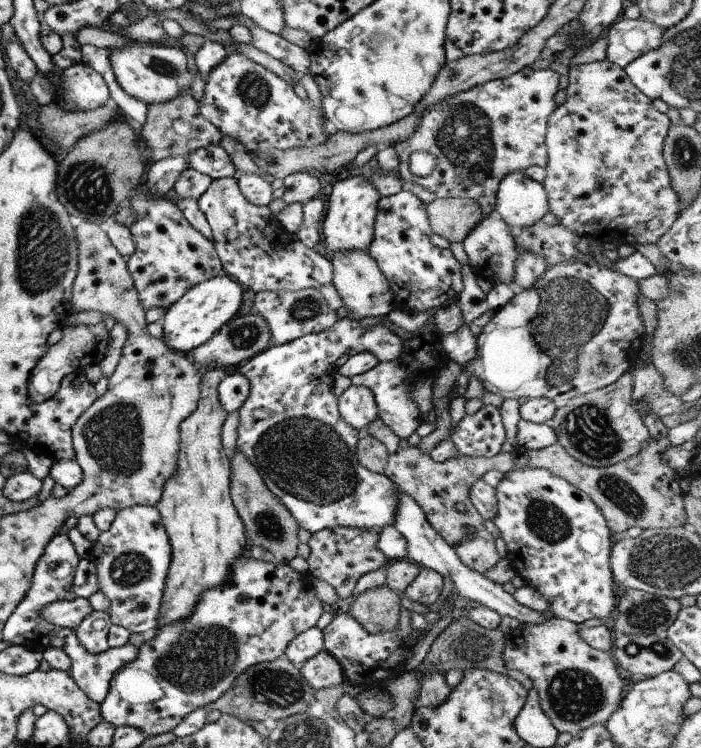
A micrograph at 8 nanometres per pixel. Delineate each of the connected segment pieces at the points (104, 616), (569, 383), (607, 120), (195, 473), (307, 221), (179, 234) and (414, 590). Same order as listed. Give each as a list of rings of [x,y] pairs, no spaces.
[[[93,611],[75,628],[75,633],[90,654],[101,653],[108,650],[107,634],[111,625],[107,612]]]
[[[560,262],[548,267],[541,278],[536,280],[536,284],[528,290],[523,290],[510,298],[510,301],[495,311],[492,320],[484,326],[482,332],[476,336],[476,344],[479,344],[479,351],[476,352],[476,358],[462,366],[462,372],[466,371],[470,377],[477,377],[484,387],[484,392],[492,392],[501,396],[504,401],[507,399],[516,399],[520,402],[531,398],[548,398],[557,403],[558,406],[564,405],[568,400],[582,395],[584,393],[594,392],[595,390],[607,387],[615,383],[626,371],[637,364],[640,352],[645,340],[645,326],[638,308],[638,296],[640,296],[640,286],[634,278],[629,278],[618,270],[612,270],[599,266],[596,262]]]
[[[607,59],[603,62],[592,62],[592,64],[572,65],[568,76],[568,86],[566,88],[567,97],[564,104],[558,106],[555,112],[548,118],[548,130],[546,130],[546,152],[548,163],[546,164],[546,178],[542,182],[546,190],[549,212],[560,222],[560,225],[568,228],[580,237],[594,239],[600,243],[606,240],[616,240],[622,238],[620,242],[626,245],[636,246],[638,244],[657,244],[658,240],[670,230],[672,224],[678,219],[680,213],[680,200],[678,194],[670,186],[670,176],[663,156],[663,144],[669,132],[671,122],[667,114],[658,112],[653,106],[653,101],[644,96],[642,92],[632,85],[626,76],[624,69],[609,63]]]
[[[208,367],[201,370],[200,398],[196,410],[190,416],[187,416],[179,426],[181,439],[176,472],[164,483],[161,499],[156,505],[172,549],[172,560],[164,587],[162,604],[160,605],[157,628],[176,622],[178,619],[185,619],[196,606],[199,596],[204,591],[228,581],[233,560],[247,551],[249,546],[244,523],[231,497],[230,456],[228,456],[228,452],[221,441],[223,424],[229,414],[222,408],[217,388],[229,372],[230,370],[224,367]]]
[[[319,196],[306,201],[303,205],[303,223],[296,232],[300,242],[308,248],[314,249],[321,242],[323,233],[323,220],[325,218],[324,203]]]
[[[139,187],[125,204],[138,214],[137,222],[129,227],[136,248],[134,254],[126,259],[140,302],[146,311],[152,307],[167,310],[187,290],[215,276],[226,274],[213,242],[186,220],[177,204],[163,197],[152,197],[145,187]]]
[[[420,568],[418,576],[406,587],[404,595],[418,604],[429,607],[441,599],[443,579],[443,576],[435,570]]]

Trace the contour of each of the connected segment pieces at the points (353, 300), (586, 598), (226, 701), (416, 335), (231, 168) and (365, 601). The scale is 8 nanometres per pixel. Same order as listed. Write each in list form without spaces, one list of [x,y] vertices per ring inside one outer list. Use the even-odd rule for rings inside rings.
[[[367,250],[336,251],[331,263],[333,264],[333,283],[340,298],[343,298],[343,306],[350,310],[348,317],[358,320],[365,316],[384,318],[396,309],[396,298],[388,279],[383,275],[376,259],[372,258]]]
[[[538,467],[504,473],[504,478],[495,489],[498,506],[493,522],[506,543],[506,557],[526,584],[533,586],[549,600],[549,609],[553,616],[577,625],[589,618],[606,621],[612,616],[617,606],[618,594],[614,593],[616,584],[609,565],[609,556],[615,537],[603,512],[588,493],[571,485],[564,477]]]
[[[284,654],[270,663],[260,663],[247,668],[238,680],[218,699],[205,707],[207,713],[220,710],[221,714],[234,715],[236,718],[249,722],[249,720],[266,720],[273,718],[288,718],[292,715],[306,714],[310,706],[316,702],[316,690],[302,676],[288,657]]]
[[[434,317],[430,318],[423,328],[413,332],[408,342],[404,342],[399,357],[391,361],[379,362],[369,371],[351,378],[352,385],[362,385],[372,391],[377,404],[377,416],[400,439],[412,436],[421,424],[419,407],[410,397],[412,390],[418,382],[427,382],[429,376],[434,376],[447,362],[444,348],[442,348],[442,336],[443,332],[436,328],[436,320],[434,320]],[[418,371],[422,374],[421,376]]]
[[[219,144],[197,148],[184,157],[190,169],[208,175],[211,179],[237,176],[236,169],[230,156]]]
[[[384,584],[380,588],[360,593],[349,613],[370,634],[394,631],[400,622],[401,596]]]

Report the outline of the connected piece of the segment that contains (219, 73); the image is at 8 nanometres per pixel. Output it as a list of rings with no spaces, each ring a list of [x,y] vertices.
[[[229,52],[228,56],[218,65],[215,66],[209,74],[209,81],[205,83],[204,97],[202,102],[198,103],[201,115],[209,120],[210,123],[214,124],[222,134],[227,134],[236,140],[239,140],[240,144],[244,145],[249,152],[256,152],[258,150],[266,152],[270,149],[282,149],[290,150],[293,148],[300,147],[315,147],[316,145],[322,144],[330,135],[324,132],[322,128],[322,109],[316,108],[313,103],[303,102],[293,89],[292,85],[289,85],[285,80],[282,80],[279,76],[276,76],[273,72],[270,72],[267,68],[264,68],[261,64],[250,60],[242,53]]]

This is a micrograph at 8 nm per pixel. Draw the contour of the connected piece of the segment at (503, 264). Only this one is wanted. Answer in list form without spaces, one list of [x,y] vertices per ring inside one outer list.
[[[488,216],[468,234],[463,241],[464,251],[469,258],[471,270],[474,276],[486,277],[485,279],[495,284],[510,284],[514,280],[516,258],[518,257],[515,238],[510,234],[510,226],[499,216]]]

